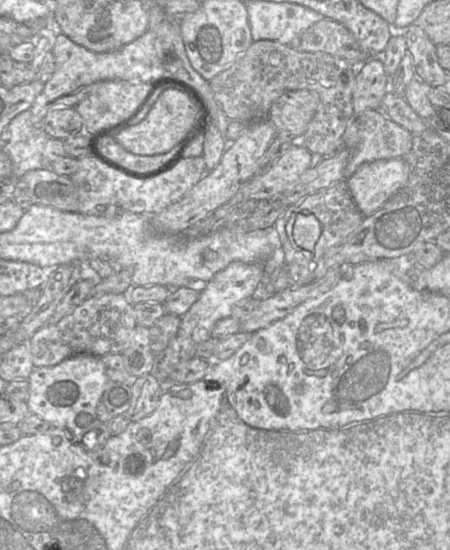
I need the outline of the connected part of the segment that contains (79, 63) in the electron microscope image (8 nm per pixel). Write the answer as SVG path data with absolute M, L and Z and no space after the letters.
M150 30L118 50L103 53L92 52L76 44L65 34L58 33L52 52L56 60L55 71L44 83L42 92L30 108L32 122L35 125L41 125L43 118L53 107L75 107L89 95L92 86L97 82L104 80L151 82L159 76L169 75L157 55L154 35Z

